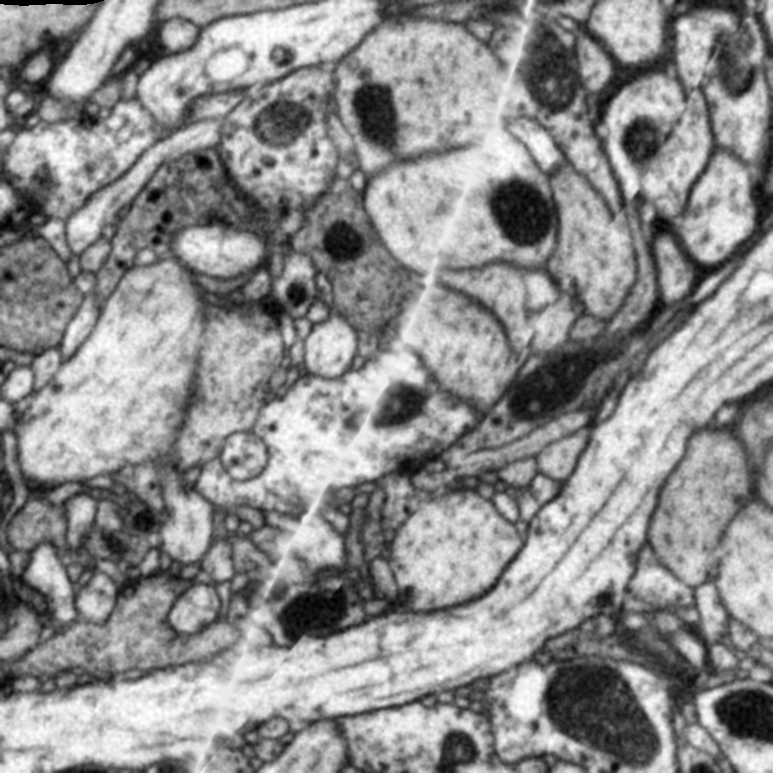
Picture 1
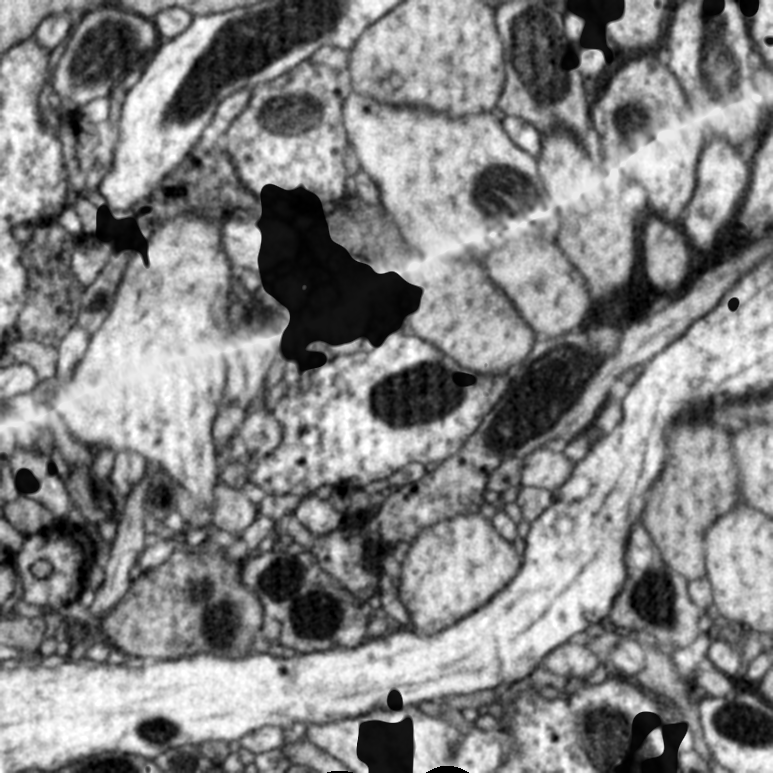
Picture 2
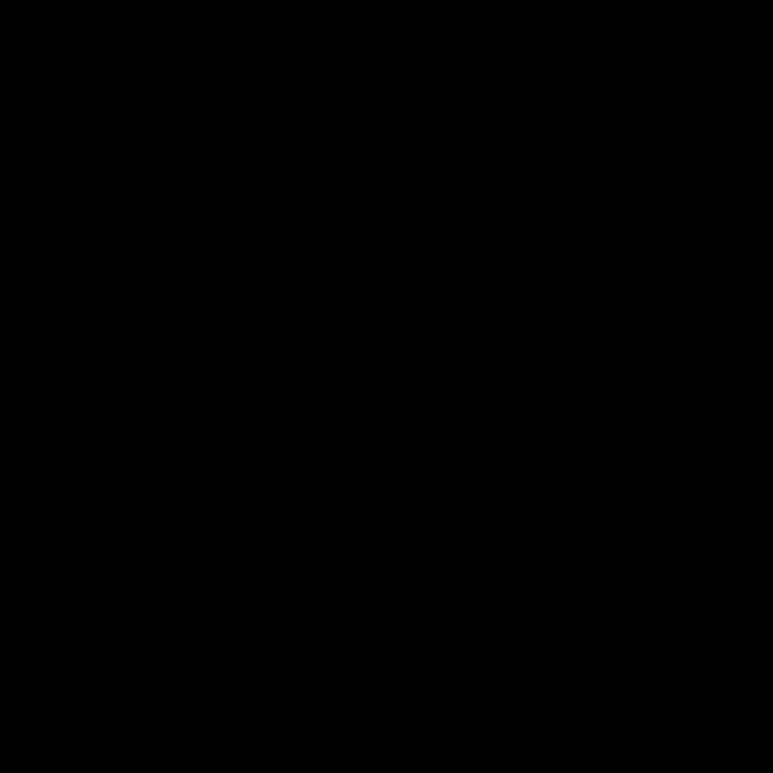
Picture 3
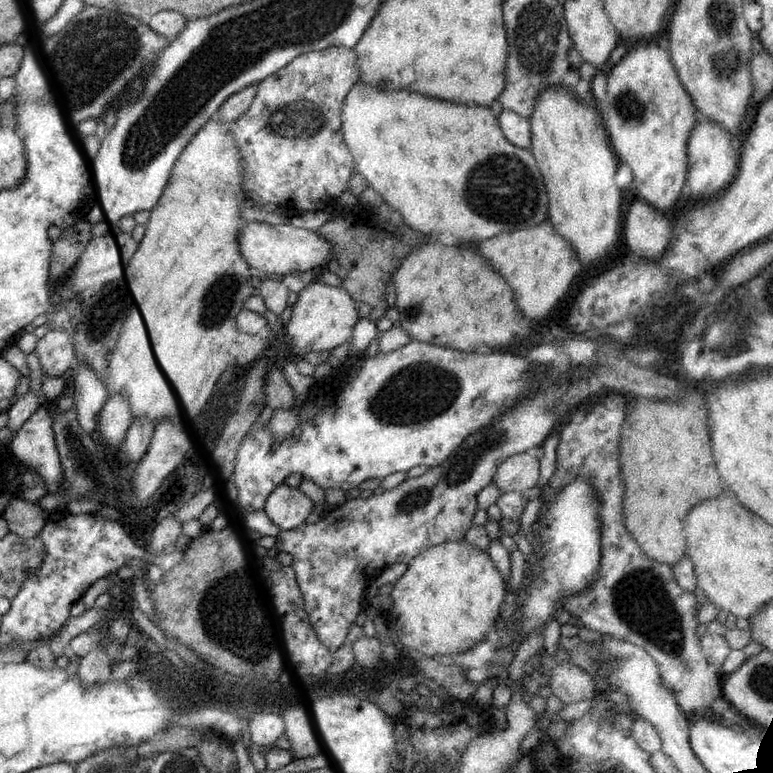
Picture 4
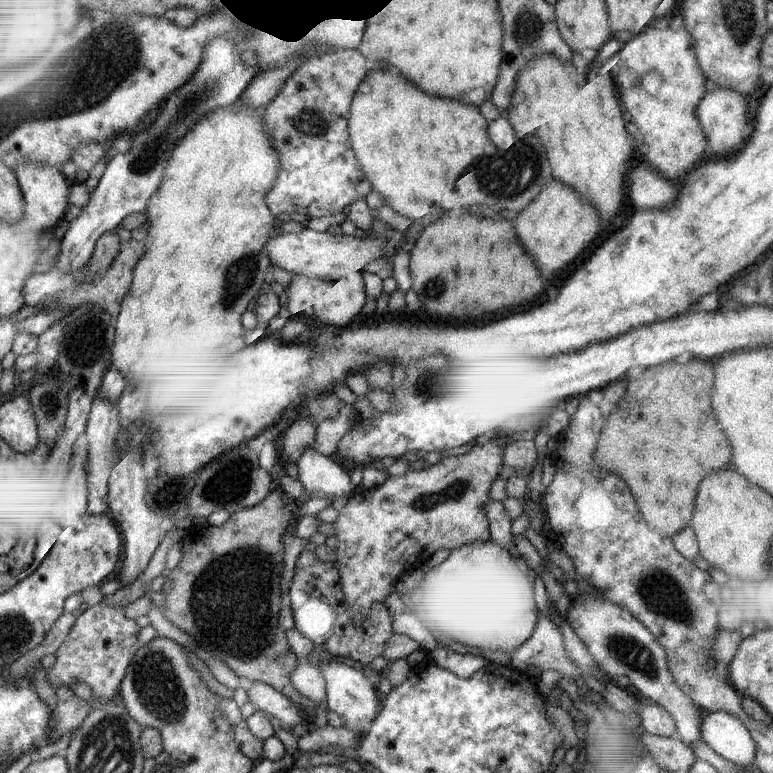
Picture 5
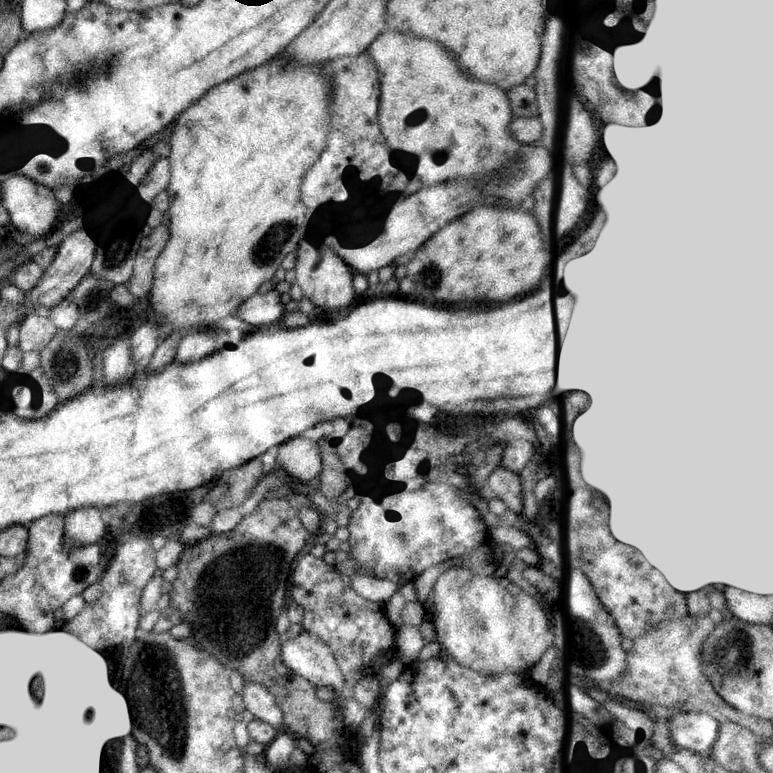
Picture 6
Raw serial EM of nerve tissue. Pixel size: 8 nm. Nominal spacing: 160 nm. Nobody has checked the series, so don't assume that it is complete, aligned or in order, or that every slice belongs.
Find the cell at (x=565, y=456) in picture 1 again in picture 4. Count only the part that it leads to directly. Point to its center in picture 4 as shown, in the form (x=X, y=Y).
(x=519, y=473)

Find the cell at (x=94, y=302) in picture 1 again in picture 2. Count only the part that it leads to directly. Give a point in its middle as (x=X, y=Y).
(x=71, y=350)

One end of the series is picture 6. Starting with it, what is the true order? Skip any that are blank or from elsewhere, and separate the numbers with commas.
6, 5, 4, 2, 1

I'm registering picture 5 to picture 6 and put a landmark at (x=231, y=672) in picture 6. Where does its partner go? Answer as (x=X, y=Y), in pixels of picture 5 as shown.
(x=235, y=663)

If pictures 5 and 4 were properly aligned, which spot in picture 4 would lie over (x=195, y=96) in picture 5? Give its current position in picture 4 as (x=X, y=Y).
(x=186, y=94)

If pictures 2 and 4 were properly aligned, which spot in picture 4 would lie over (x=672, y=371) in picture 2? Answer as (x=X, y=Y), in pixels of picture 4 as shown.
(x=662, y=375)

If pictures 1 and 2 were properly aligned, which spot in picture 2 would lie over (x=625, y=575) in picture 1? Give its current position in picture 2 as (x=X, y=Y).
(x=623, y=587)

